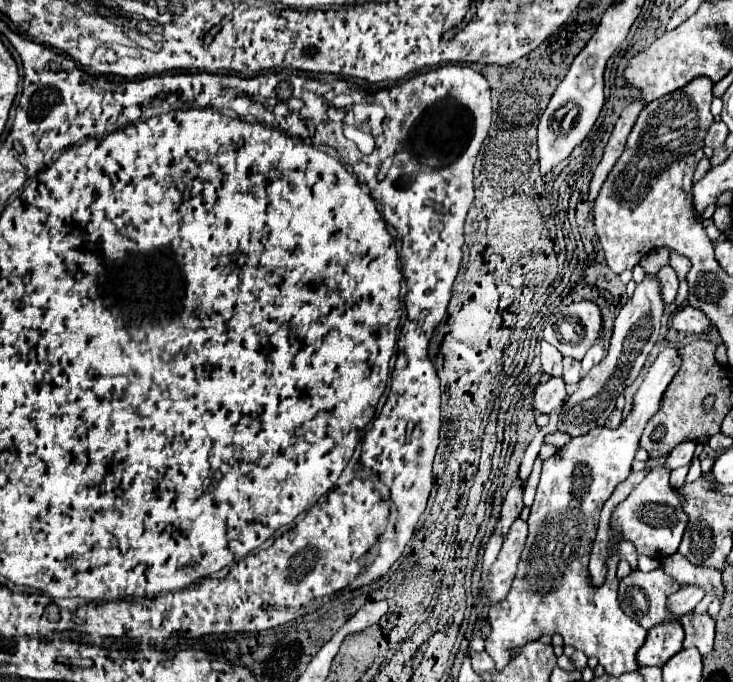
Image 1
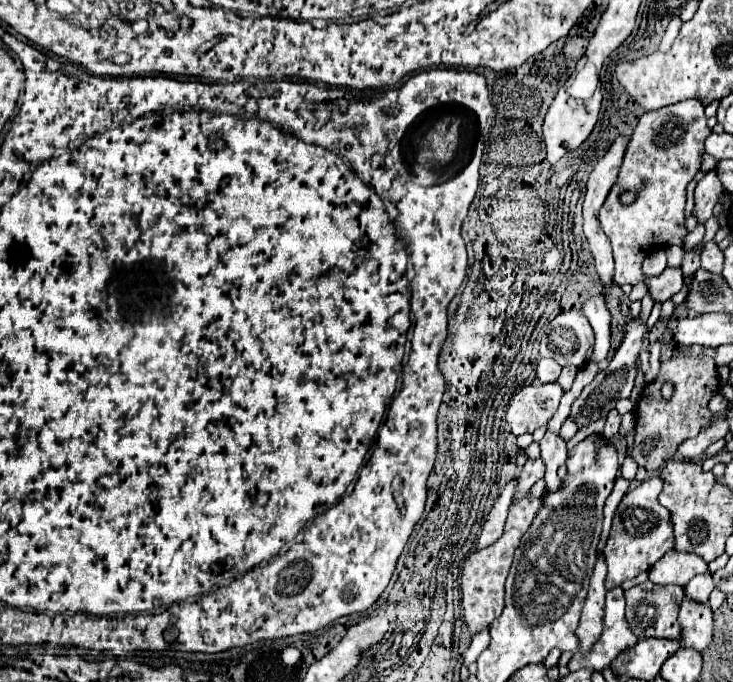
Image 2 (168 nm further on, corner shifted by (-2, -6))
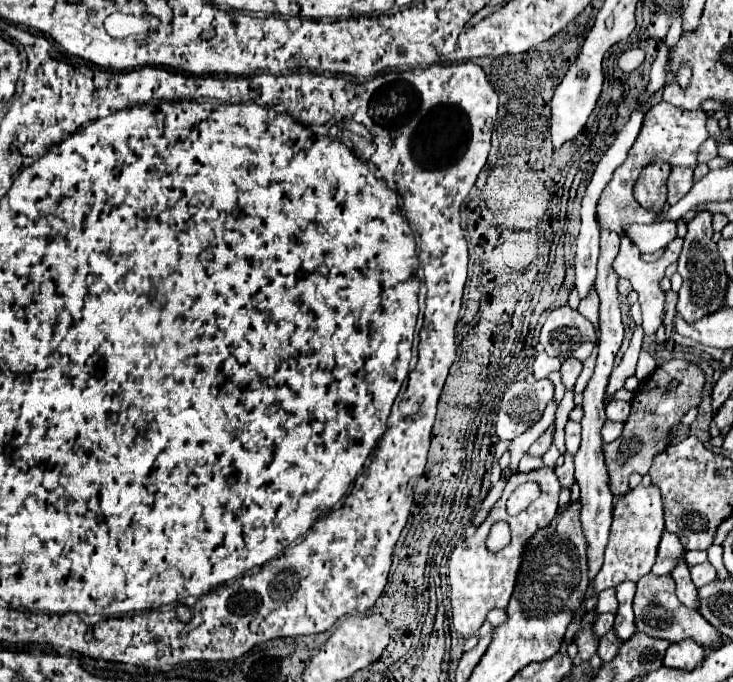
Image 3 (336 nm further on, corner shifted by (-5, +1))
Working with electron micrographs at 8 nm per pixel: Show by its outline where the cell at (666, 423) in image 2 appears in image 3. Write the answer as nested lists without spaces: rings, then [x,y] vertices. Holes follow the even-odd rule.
[[[669,360],[663,366],[659,366],[653,372],[653,376],[647,380],[647,390],[641,394],[635,394],[635,398],[631,400],[631,414],[623,424],[621,436],[611,444],[603,444],[605,466],[609,472],[607,484],[613,492],[613,496],[621,496],[627,492],[627,480],[633,472],[637,472],[641,476],[645,476],[649,472],[653,458],[661,450],[665,450],[669,432],[673,432],[675,436],[677,434],[685,436],[687,428],[685,426],[677,428],[677,424],[679,424],[681,416],[687,414],[689,408],[695,408],[701,402],[703,384],[705,384],[705,376],[697,366],[693,366],[685,360]],[[673,380],[677,380],[679,386],[671,392],[671,390],[667,390],[667,384],[671,384]]]

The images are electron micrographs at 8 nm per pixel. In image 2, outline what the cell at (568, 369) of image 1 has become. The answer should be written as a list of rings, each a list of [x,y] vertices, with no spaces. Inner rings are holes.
[[[566,365],[566,367],[562,369],[562,375],[558,377],[558,383],[562,385],[562,389],[564,389],[564,391],[568,391],[568,389],[572,387],[576,373],[578,373],[578,369],[576,369],[574,365]]]

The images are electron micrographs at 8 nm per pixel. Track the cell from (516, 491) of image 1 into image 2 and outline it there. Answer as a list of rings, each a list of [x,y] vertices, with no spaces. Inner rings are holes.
[[[528,459],[526,465],[522,467],[520,475],[518,475],[518,485],[516,485],[516,497],[522,499],[530,487],[544,477],[544,461],[542,459]]]

